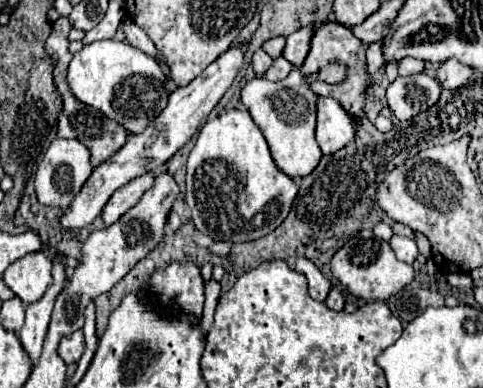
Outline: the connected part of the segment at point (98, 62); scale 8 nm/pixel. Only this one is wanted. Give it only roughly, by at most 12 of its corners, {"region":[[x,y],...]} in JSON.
{"region":[[119,40],[77,52],[77,100],[143,132],[167,106],[159,62]]}

